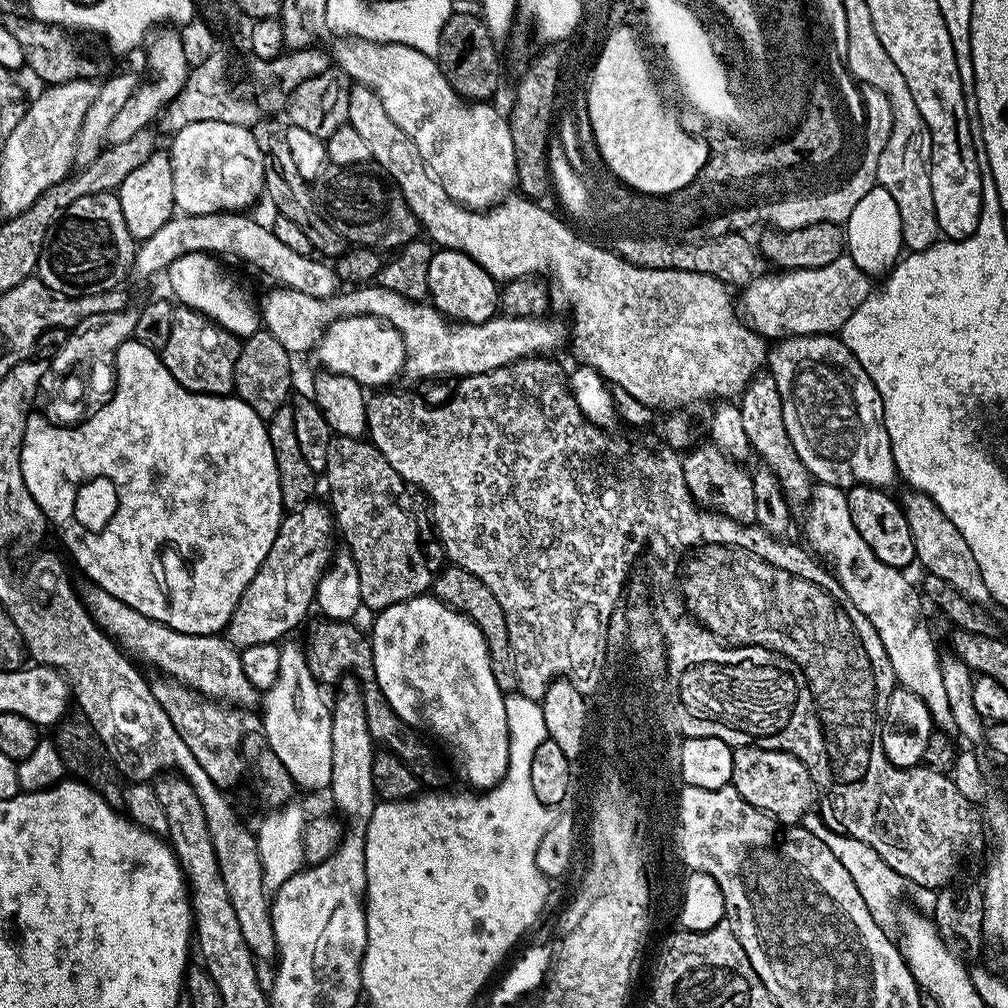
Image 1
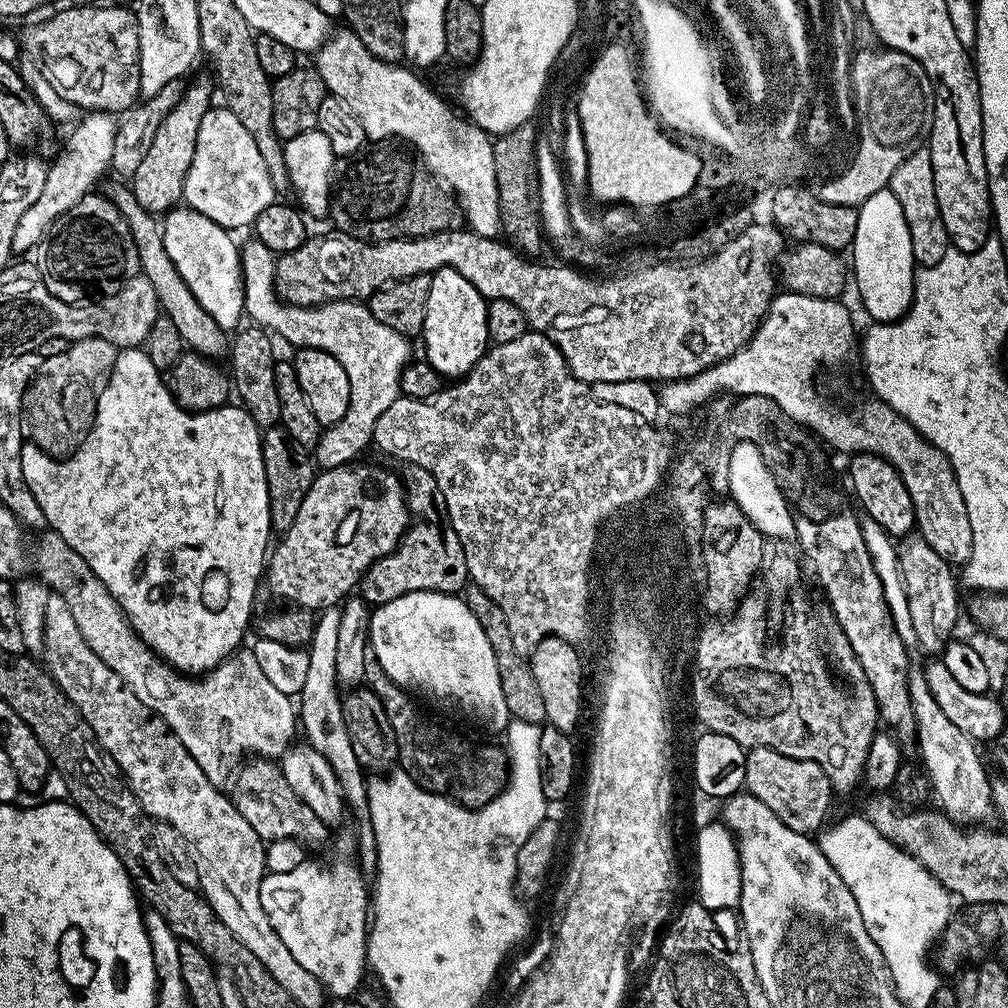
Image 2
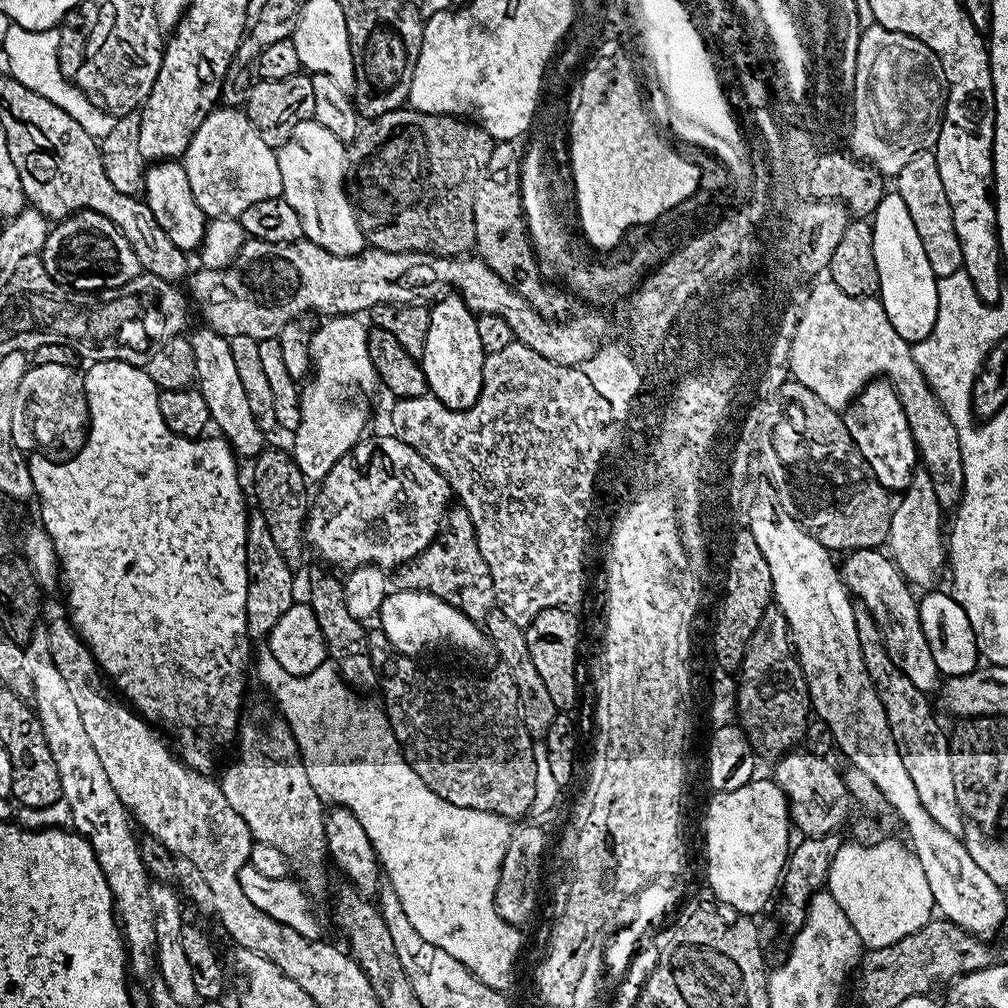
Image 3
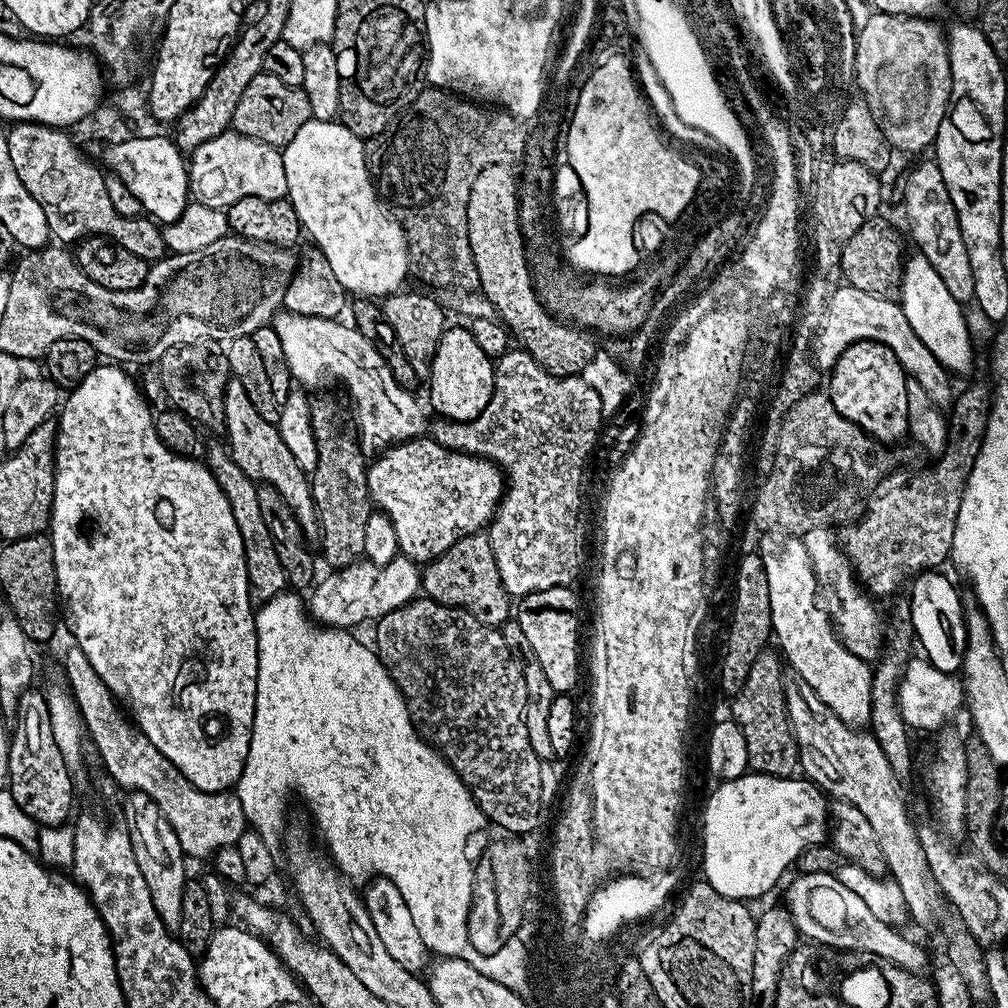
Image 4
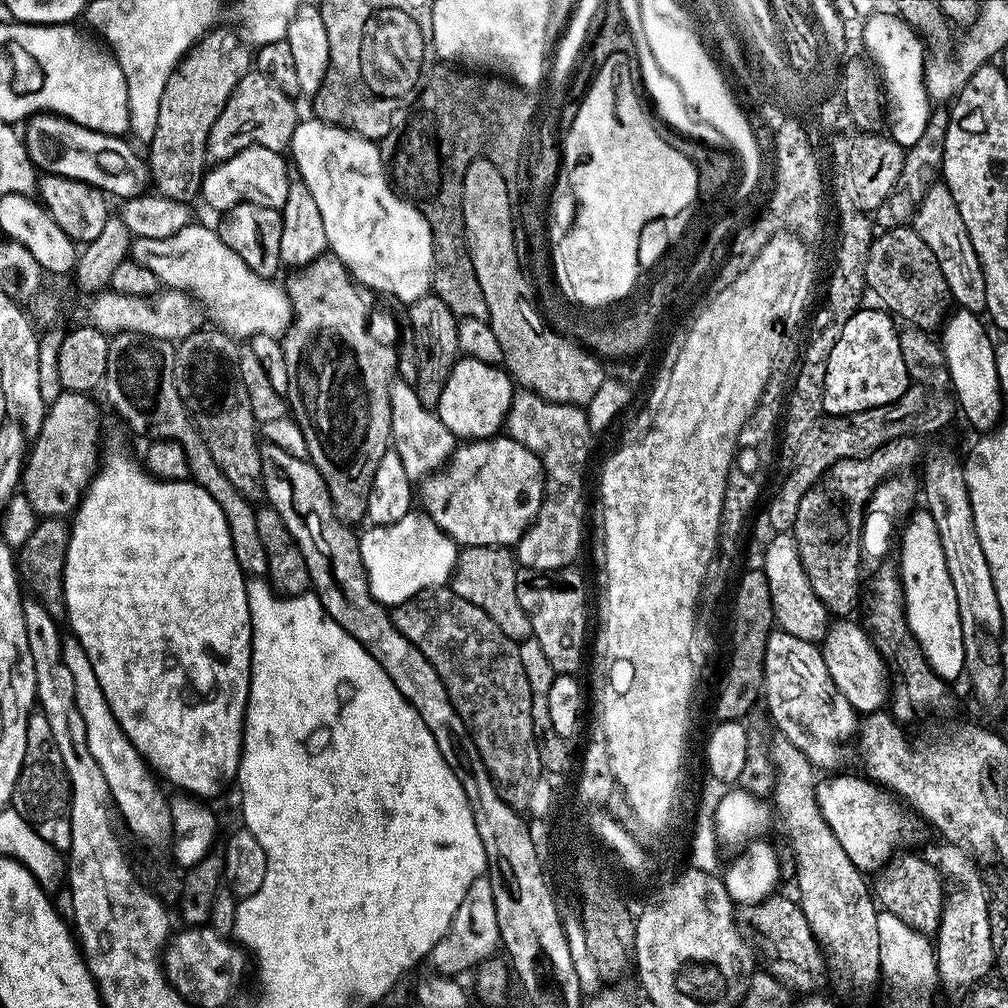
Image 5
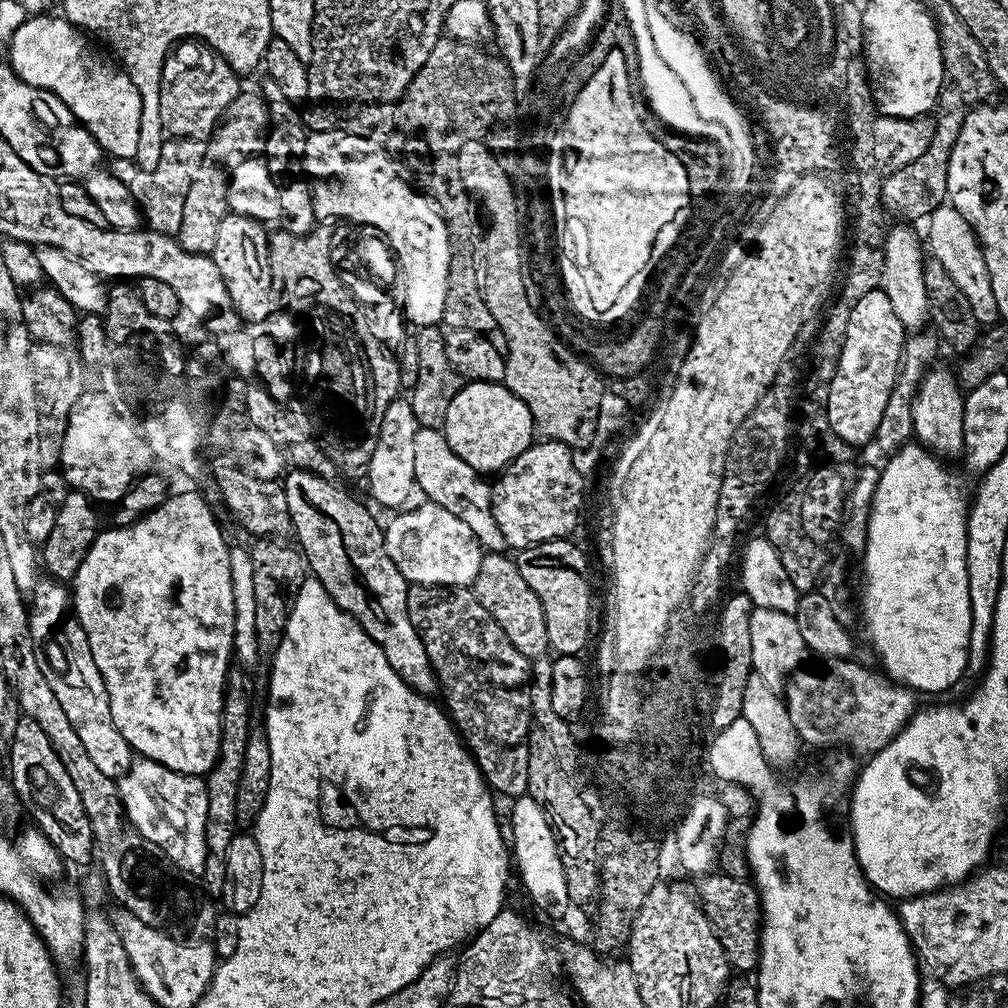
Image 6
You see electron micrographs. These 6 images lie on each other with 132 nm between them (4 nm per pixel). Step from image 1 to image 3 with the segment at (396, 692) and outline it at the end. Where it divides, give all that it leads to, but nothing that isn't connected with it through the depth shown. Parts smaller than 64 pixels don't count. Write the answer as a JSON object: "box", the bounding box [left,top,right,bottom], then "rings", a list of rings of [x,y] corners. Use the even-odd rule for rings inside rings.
{"box":[379,591,486,657],"rings":[[[393,591],[381,604],[379,620],[385,638],[402,656],[419,657],[423,648],[432,648],[435,644],[461,648],[464,652],[480,652],[484,644],[486,648],[485,629],[477,621],[466,618],[466,614],[454,610],[454,606],[442,602],[442,598],[434,598],[434,594]]]}

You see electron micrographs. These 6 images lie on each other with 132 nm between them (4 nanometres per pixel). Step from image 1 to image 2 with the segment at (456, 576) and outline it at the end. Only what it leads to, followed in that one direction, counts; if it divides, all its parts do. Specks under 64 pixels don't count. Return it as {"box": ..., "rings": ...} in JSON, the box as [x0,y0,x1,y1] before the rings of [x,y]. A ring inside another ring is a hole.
{"box":[466,587,546,725],"rings":[[[469,587],[466,592],[468,609],[478,618],[478,626],[486,634],[490,646],[494,650],[494,662],[498,662],[498,678],[502,678],[502,698],[506,698],[506,710],[512,720],[521,720],[531,724],[543,725],[546,721],[546,706],[538,691],[538,682],[534,679],[531,663],[518,650],[514,650],[514,638],[510,638],[510,626],[506,622],[506,614],[502,614],[502,606],[490,598],[480,588]]]}

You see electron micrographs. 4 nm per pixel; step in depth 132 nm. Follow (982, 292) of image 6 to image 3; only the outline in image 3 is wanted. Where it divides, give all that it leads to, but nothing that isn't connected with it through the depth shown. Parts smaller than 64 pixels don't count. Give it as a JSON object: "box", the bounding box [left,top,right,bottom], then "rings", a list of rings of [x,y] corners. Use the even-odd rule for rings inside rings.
{"box":[894,151,964,278],"rings":[[[935,151],[914,154],[914,158],[910,158],[910,162],[896,173],[894,183],[894,190],[902,202],[906,202],[906,210],[910,210],[914,230],[918,230],[918,239],[926,250],[926,259],[930,261],[930,270],[934,270],[937,278],[961,271],[964,267],[962,246],[958,246],[958,234],[954,234],[954,214],[950,214],[950,198],[946,198],[942,174],[938,174]]]}

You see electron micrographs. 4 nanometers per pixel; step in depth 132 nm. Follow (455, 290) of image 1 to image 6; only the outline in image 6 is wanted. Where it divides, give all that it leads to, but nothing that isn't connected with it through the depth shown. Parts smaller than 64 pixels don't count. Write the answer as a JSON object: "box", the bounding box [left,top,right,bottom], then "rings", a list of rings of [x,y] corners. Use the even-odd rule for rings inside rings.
{"box":[442,380,534,474],"rings":[[[469,380],[454,394],[454,402],[446,410],[446,422],[442,429],[450,450],[481,474],[499,474],[518,454],[522,454],[534,442],[532,415],[522,402],[503,382]]]}

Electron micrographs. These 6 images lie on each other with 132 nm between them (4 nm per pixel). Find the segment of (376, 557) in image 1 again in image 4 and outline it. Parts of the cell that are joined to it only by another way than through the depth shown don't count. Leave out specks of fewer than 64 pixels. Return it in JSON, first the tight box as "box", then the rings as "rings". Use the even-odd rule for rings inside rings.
{"box":[422,531,514,628],"rings":[[[483,531],[463,536],[441,556],[425,563],[422,568],[422,592],[433,604],[445,604],[451,608],[465,608],[478,622],[500,628],[513,615],[514,604],[508,591],[502,586],[498,574],[498,562],[494,558],[492,543]]]}

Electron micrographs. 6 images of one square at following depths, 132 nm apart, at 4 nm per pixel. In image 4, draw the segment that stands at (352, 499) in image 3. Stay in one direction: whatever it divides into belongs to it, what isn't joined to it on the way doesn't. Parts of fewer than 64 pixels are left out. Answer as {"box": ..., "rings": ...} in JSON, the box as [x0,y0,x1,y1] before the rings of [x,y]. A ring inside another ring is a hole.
{"box":[368,438,506,562],"rings":[[[431,438],[393,444],[368,464],[368,495],[375,507],[388,516],[397,534],[397,546],[409,560],[431,562],[463,536],[487,529],[506,491],[506,477],[497,464],[483,456],[443,448]]]}

